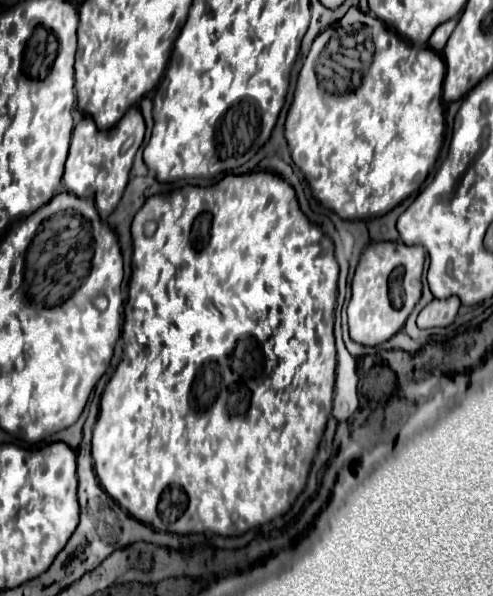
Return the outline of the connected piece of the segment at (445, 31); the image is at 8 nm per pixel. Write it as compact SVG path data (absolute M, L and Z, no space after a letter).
M453 18L453 20L441 24L441 26L433 32L433 36L429 38L429 46L431 46L431 50L435 50L435 52L439 52L439 54L443 52L445 44L447 44L447 40L449 40L453 28L455 28L455 24L457 24L457 18Z

